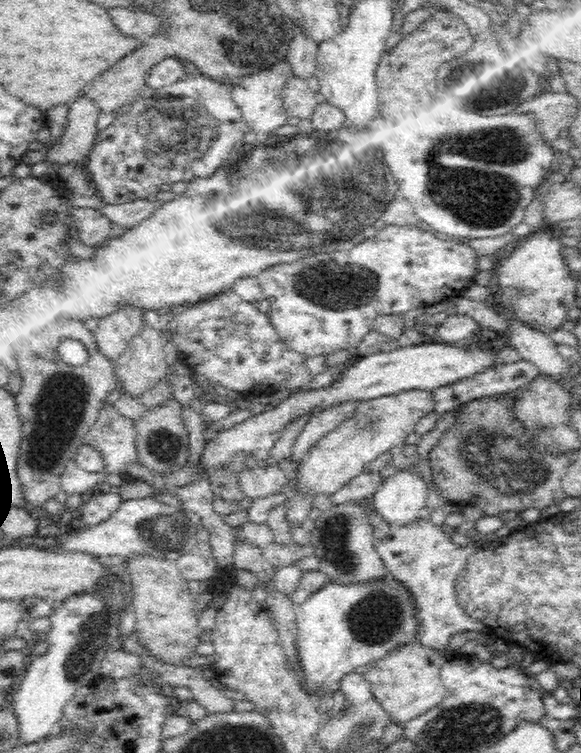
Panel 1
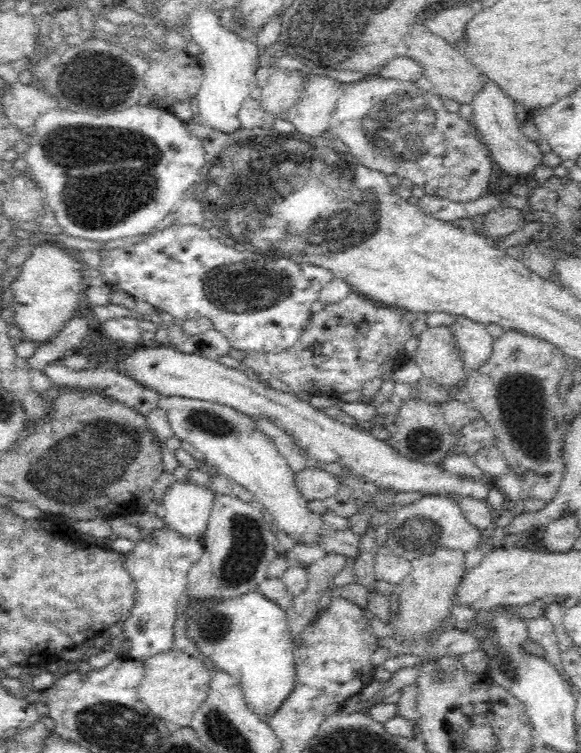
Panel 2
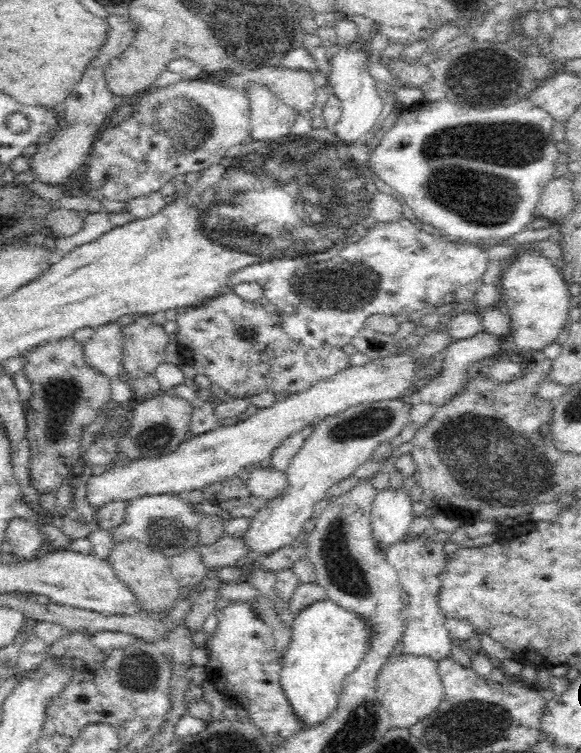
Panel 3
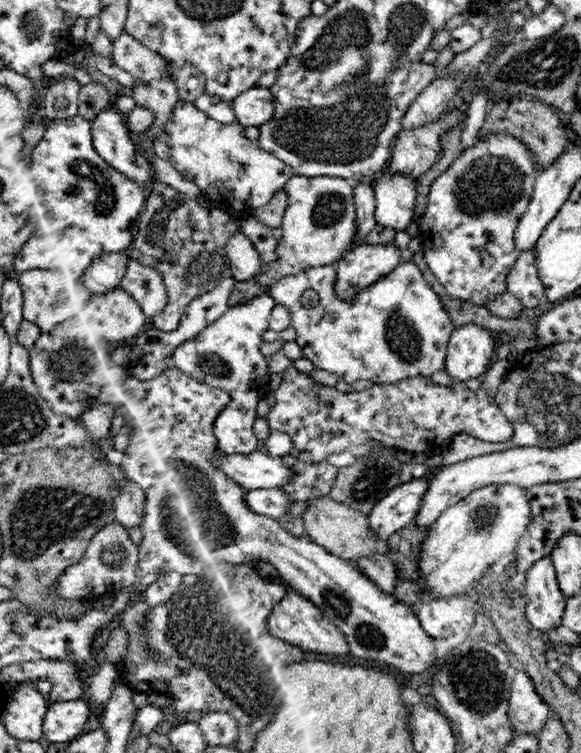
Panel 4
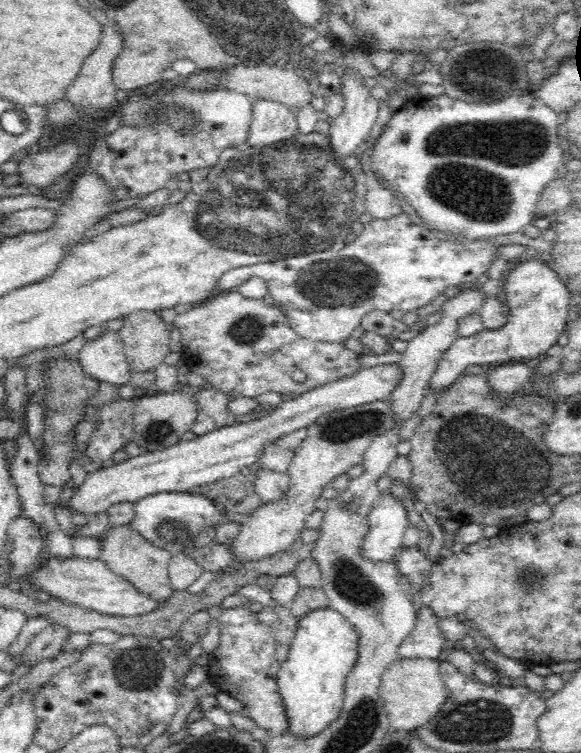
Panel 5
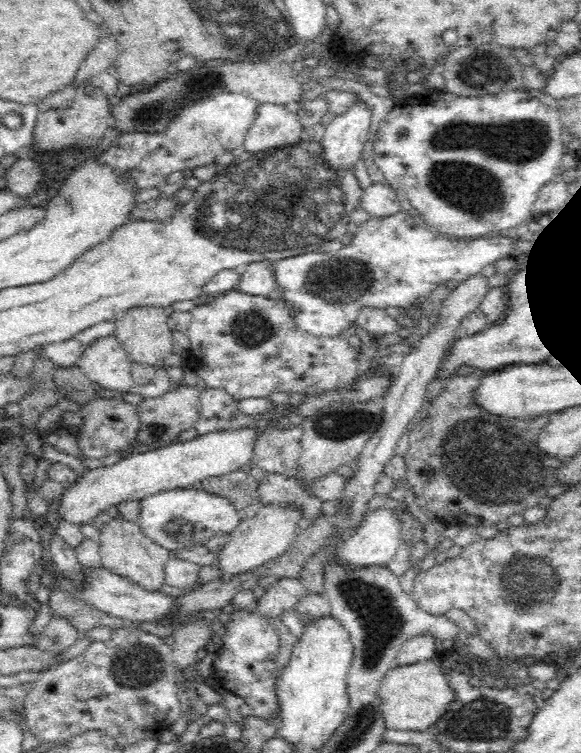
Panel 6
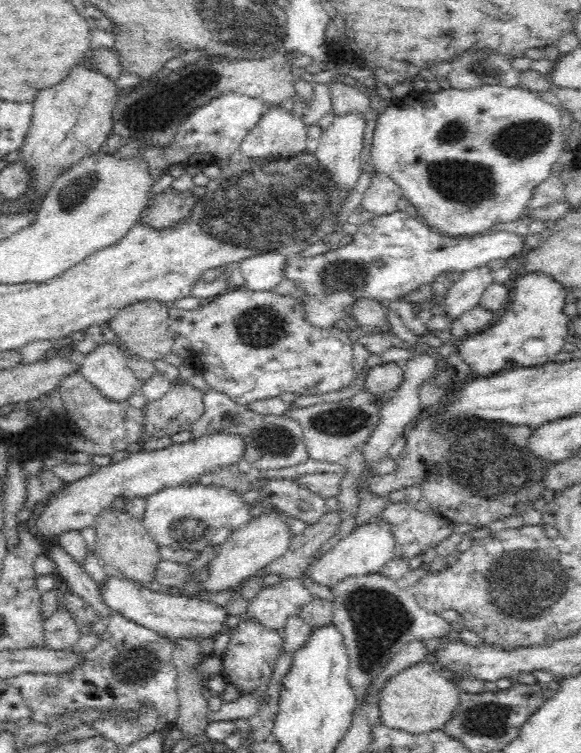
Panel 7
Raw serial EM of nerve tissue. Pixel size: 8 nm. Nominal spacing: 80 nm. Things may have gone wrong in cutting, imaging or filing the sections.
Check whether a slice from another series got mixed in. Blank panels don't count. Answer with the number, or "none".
4

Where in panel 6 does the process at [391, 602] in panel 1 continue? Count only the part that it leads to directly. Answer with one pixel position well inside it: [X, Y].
[312, 690]

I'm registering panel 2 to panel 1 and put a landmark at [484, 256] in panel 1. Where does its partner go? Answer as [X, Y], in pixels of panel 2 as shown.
[100, 258]

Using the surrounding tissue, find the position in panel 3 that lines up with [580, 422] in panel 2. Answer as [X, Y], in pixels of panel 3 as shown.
[0, 422]

